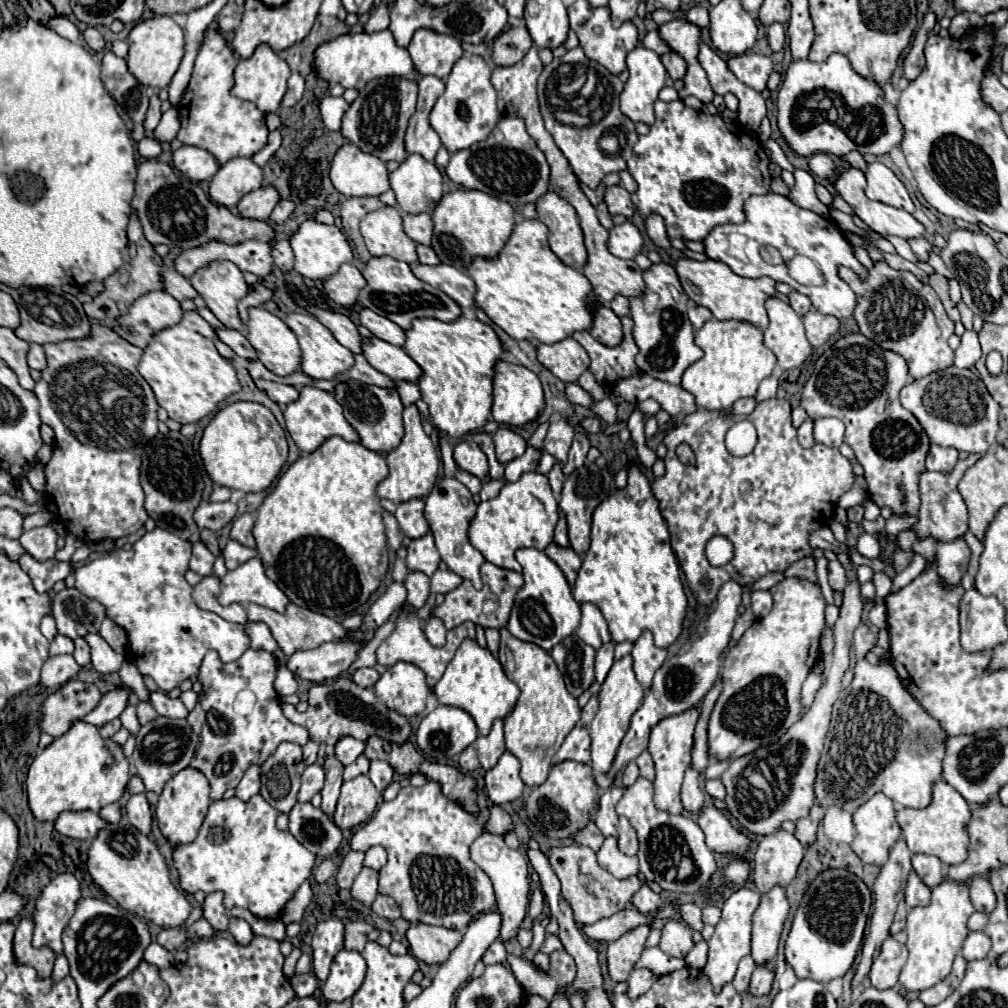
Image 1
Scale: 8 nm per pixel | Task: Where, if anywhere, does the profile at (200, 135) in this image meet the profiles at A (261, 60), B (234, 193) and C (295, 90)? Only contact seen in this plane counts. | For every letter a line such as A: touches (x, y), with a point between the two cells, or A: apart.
A: touches (240, 97)
B: touches (235, 157)
C: apart

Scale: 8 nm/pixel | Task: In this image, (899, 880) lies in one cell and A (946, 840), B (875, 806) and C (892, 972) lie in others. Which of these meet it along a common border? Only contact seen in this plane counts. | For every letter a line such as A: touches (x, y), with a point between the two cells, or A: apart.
A: touches (907, 845)
B: touches (890, 849)
C: touches (876, 957)

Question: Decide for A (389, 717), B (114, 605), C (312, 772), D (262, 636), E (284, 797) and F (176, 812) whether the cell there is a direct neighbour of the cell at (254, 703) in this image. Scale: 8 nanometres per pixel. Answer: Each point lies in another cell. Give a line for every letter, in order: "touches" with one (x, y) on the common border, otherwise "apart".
A: touches (293, 722)
B: touches (219, 657)
C: apart
D: touches (263, 649)
E: touches (279, 745)
F: touches (206, 778)

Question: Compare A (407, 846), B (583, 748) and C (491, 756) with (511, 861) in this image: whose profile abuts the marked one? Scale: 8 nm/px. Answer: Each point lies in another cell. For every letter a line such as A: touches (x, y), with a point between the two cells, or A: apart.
A: touches (481, 868)
B: apart
C: apart

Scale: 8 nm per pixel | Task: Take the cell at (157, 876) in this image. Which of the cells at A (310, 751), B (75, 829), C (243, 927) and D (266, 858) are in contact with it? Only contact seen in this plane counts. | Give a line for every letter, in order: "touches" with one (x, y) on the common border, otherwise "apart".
A: apart
B: touches (98, 831)
C: apart
D: touches (182, 891)

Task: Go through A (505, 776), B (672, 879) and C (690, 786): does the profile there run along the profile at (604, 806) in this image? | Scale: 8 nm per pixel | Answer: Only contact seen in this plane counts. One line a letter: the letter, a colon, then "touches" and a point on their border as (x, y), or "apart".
A: apart
B: touches (618, 801)
C: apart

